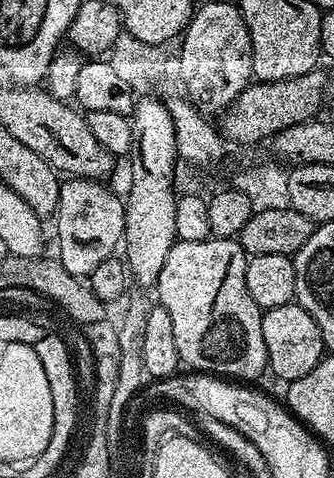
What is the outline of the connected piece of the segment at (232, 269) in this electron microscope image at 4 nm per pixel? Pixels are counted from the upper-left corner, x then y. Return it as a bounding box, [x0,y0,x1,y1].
[157,237,267,380]

